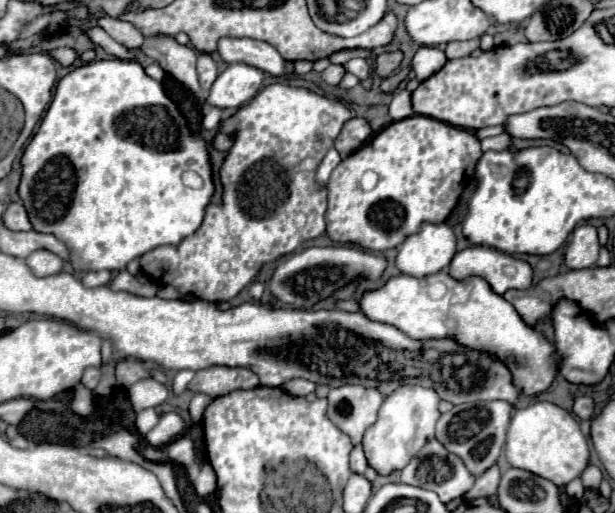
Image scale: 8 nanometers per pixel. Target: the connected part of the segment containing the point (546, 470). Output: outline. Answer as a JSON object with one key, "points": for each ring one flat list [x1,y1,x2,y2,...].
{"points":[[534,402,526,408,518,408,516,414,512,416,506,434,506,458,514,468,538,474,546,480,552,480,556,486,566,486,570,480,578,478,586,470,586,464,590,462,590,448,588,448,588,438,582,434,578,420,570,412,562,410,552,402]]}

